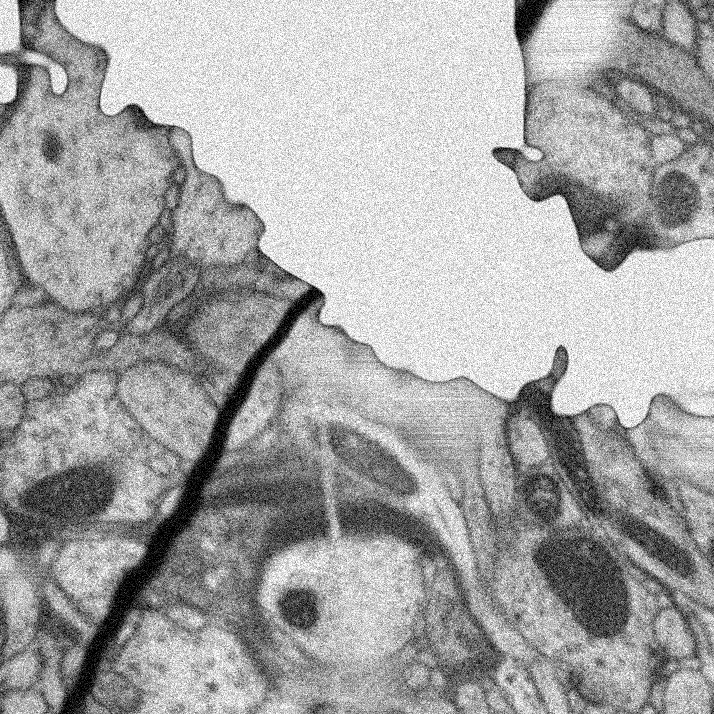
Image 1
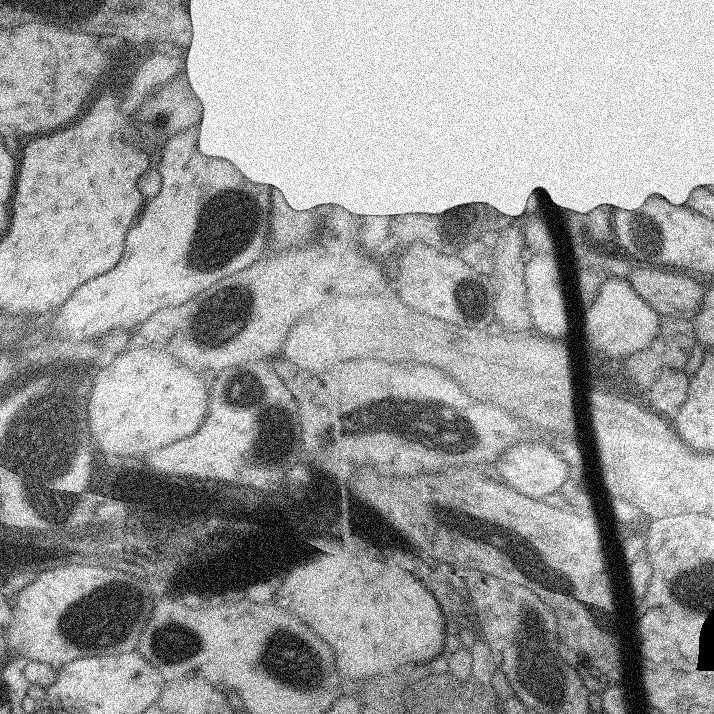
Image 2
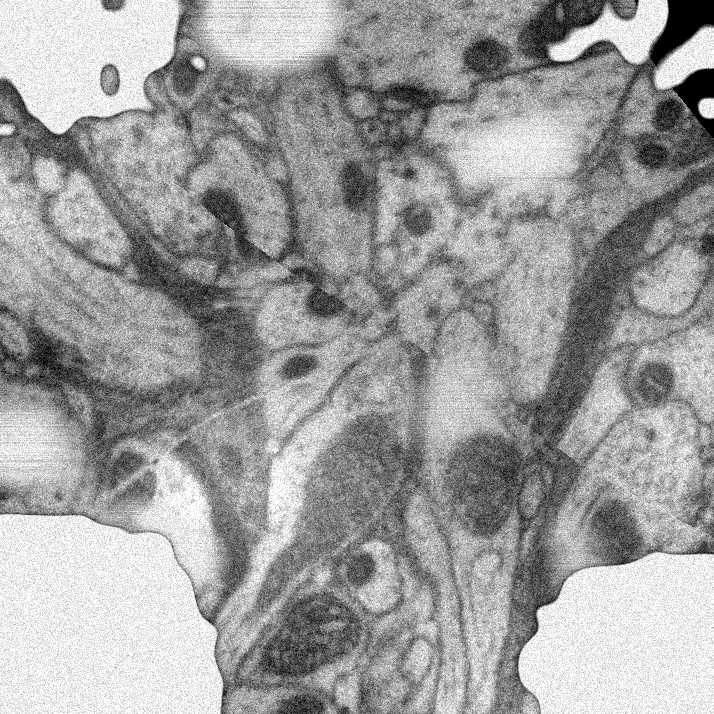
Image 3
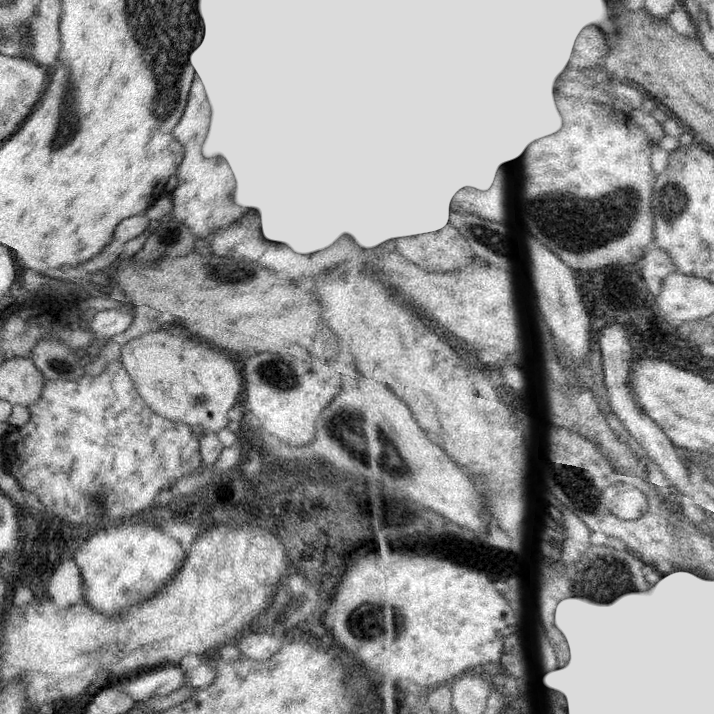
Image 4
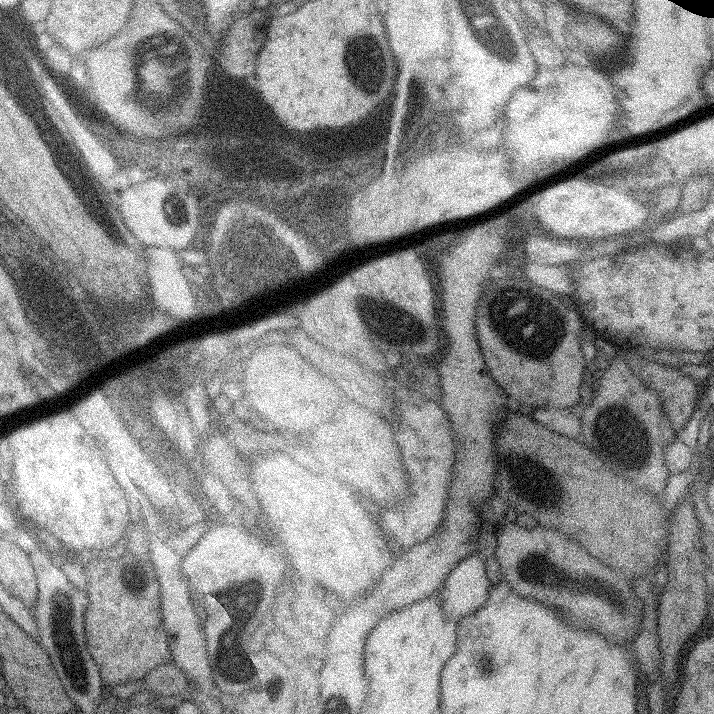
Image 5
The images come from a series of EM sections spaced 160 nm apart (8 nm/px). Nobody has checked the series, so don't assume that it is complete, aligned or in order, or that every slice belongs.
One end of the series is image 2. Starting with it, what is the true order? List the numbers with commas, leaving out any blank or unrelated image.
2, 1, 4, 3, 5

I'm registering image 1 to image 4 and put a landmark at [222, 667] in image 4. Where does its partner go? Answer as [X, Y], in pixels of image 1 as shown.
[165, 626]

